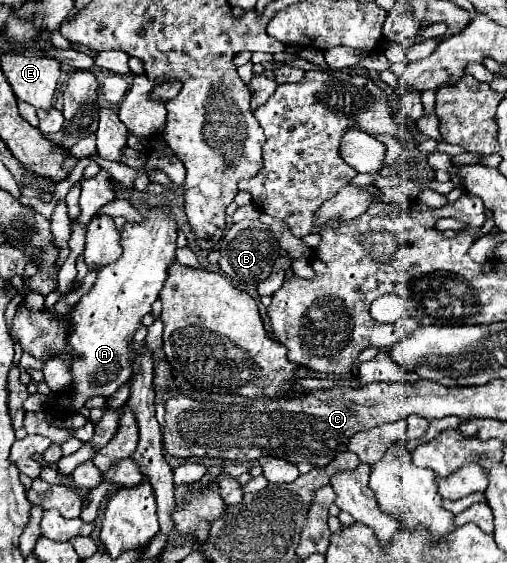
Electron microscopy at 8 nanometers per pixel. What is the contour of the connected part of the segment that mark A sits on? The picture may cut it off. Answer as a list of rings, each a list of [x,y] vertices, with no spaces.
[[[153,206],[143,214],[141,222],[127,222],[121,228],[121,248],[123,254],[117,262],[103,266],[97,274],[93,288],[79,300],[79,304],[71,310],[71,334],[67,340],[73,342],[73,350],[77,356],[71,360],[71,374],[75,390],[69,394],[60,394],[55,410],[65,414],[65,410],[79,410],[93,396],[113,396],[131,376],[131,342],[135,330],[141,326],[141,318],[151,310],[151,304],[157,300],[163,282],[167,278],[167,268],[175,260],[175,240],[177,240],[177,224],[169,206]]]

